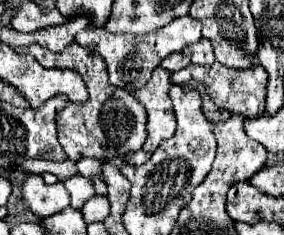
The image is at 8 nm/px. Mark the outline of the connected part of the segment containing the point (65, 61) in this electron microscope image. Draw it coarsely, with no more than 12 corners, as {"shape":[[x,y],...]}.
{"shape":[[76,42],[54,54],[44,68],[78,72],[86,104],[58,112],[68,160],[108,162],[142,148],[146,110],[108,82],[106,62]]}

